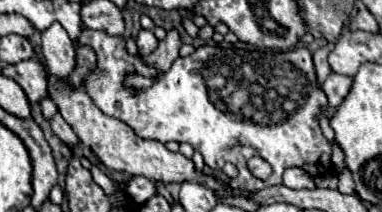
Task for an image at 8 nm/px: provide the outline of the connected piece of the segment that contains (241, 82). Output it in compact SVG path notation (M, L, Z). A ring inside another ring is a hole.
M83 28L73 44L75 48L91 46L97 56L95 70L85 76L83 86L85 92L95 102L95 106L101 108L101 112L127 122L141 138L153 138L159 142L175 140L191 144L193 150L203 154L205 164L213 170L223 168L225 162L235 164L239 176L237 184L231 184L231 188L261 190L267 186L275 186L281 182L283 170L293 166L303 168L311 176L319 176L333 170L331 144L325 140L317 122L317 114L321 112L323 106L327 106L327 96L317 82L313 58L305 46L287 52L269 52L269 50L265 52L255 48L225 50L219 46L199 46L191 56L177 58L167 72L155 72L155 68L147 66L139 54L131 56L127 52L123 36L109 36L99 30ZM129 74L147 76L153 80L153 84L137 92L135 88L125 84L125 78ZM251 156L261 156L273 166L273 174L267 180L259 180L247 170L247 160Z

